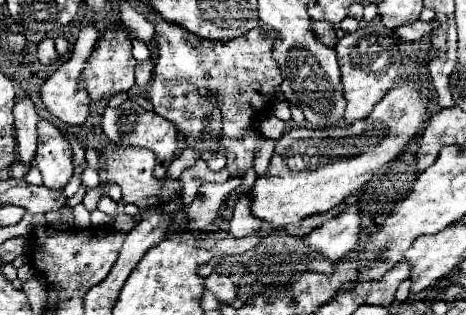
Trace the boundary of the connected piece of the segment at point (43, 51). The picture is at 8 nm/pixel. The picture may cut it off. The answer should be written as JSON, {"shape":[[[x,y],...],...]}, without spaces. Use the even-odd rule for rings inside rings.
{"shape":[[[46,38],[38,44],[38,60],[44,64],[44,66],[50,66],[54,62],[58,62],[58,52],[54,48],[54,40],[52,38]]]}

